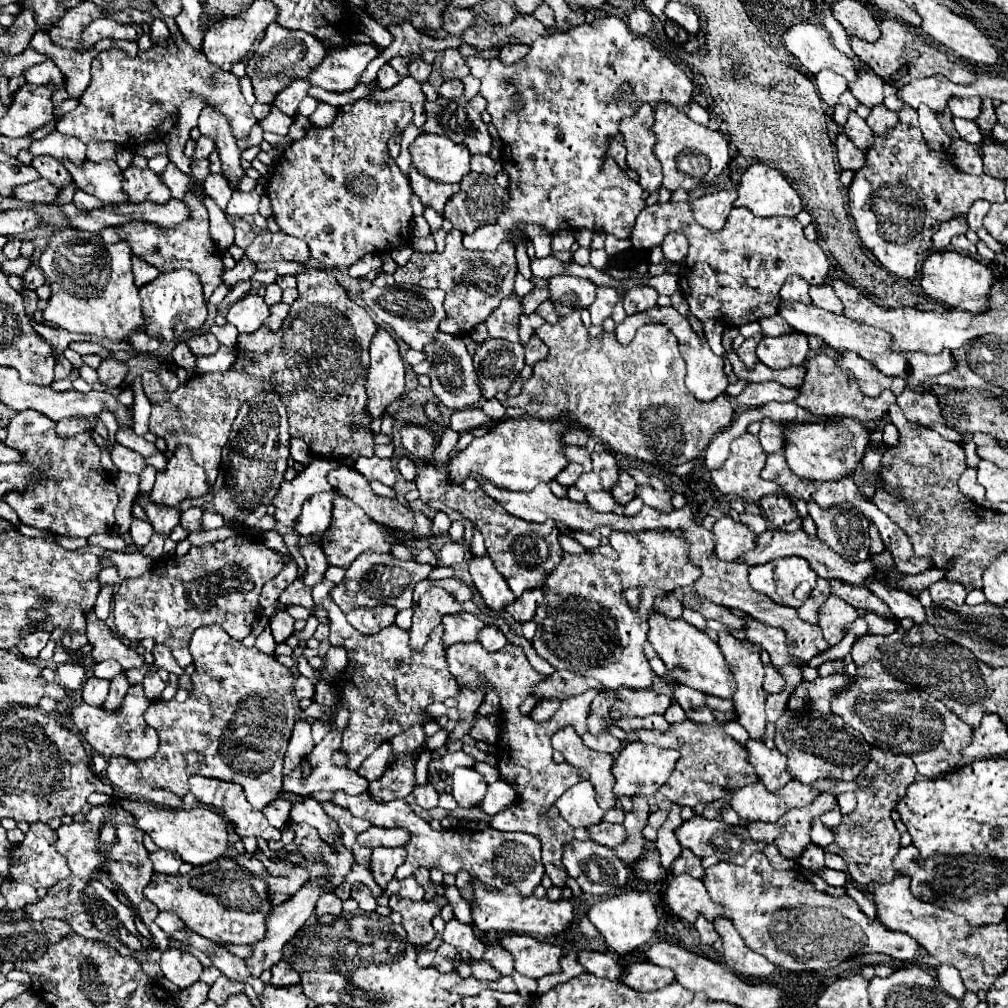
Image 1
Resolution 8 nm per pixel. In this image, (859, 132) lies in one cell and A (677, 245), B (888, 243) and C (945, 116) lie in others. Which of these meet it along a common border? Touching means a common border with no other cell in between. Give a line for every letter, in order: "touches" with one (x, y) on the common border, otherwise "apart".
A: apart
B: touches (869, 143)
C: apart

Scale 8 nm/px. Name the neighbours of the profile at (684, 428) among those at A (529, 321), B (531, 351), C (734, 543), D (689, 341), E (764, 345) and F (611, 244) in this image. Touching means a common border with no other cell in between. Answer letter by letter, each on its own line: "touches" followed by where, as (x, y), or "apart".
A: touches (538, 327)
B: touches (544, 344)
C: apart
D: touches (680, 354)
E: apart
F: apart

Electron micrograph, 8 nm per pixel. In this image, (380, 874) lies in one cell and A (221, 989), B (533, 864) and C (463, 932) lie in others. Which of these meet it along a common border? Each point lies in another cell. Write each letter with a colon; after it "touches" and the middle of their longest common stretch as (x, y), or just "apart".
A: apart
B: touches (403, 862)
C: apart

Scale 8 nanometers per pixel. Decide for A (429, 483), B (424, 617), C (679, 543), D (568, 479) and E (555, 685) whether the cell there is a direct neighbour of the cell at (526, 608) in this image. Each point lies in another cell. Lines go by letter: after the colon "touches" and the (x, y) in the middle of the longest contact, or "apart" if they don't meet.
A: touches (528, 589)
B: apart
C: touches (539, 604)
D: apart
E: apart

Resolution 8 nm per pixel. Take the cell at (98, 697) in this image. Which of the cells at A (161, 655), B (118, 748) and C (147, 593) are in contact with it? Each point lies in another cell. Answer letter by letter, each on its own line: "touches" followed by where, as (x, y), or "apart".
A: apart
B: touches (93, 704)
C: apart

